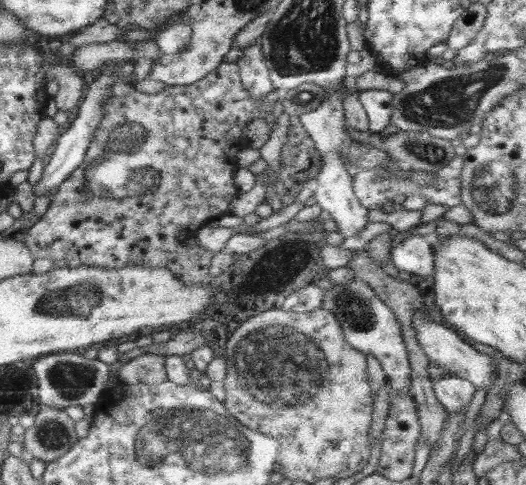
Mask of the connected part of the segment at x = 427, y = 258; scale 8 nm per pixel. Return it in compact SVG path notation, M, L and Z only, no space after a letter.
M406 235L390 249L390 260L398 271L419 277L433 275L433 247L419 235Z

